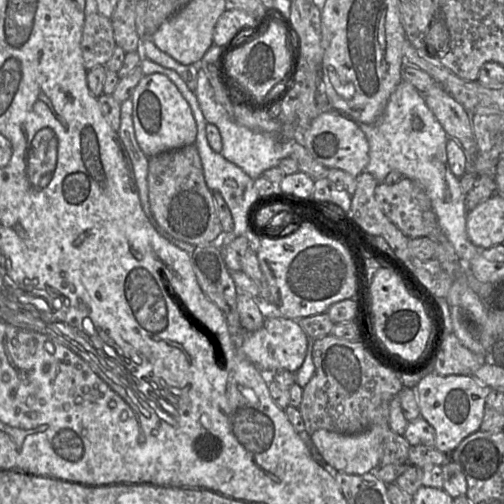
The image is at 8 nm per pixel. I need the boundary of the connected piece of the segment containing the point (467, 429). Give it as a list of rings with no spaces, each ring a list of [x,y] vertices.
[[[426,374],[414,387],[420,417],[435,431],[434,448],[450,454],[468,435],[480,430],[486,408],[486,397],[493,390],[472,376]]]

